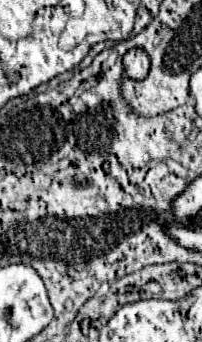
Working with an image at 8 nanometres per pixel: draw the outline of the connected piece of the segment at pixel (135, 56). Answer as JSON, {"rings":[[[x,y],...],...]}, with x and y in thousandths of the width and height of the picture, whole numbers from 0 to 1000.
{"rings":[[[653,140],[653,146],[634,146],[634,158],[614,158],[604,193],[614,193],[614,211],[634,228],[713,234],[733,222],[743,170],[723,164],[723,152],[703,140]]]}

